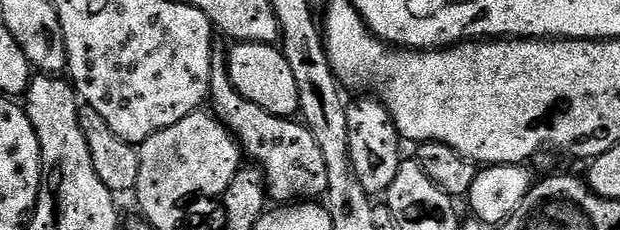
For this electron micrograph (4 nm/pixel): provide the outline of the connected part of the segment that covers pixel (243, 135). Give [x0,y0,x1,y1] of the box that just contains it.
[208,51,328,205]

